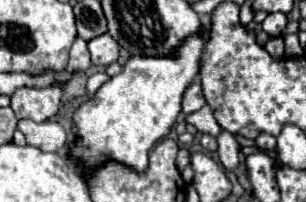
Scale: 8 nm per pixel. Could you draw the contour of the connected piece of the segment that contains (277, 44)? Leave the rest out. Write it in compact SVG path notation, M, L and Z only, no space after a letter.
M282 35L272 37L272 39L264 45L264 49L266 49L270 55L274 55L274 57L282 57L282 55L284 55L284 39L282 39Z

